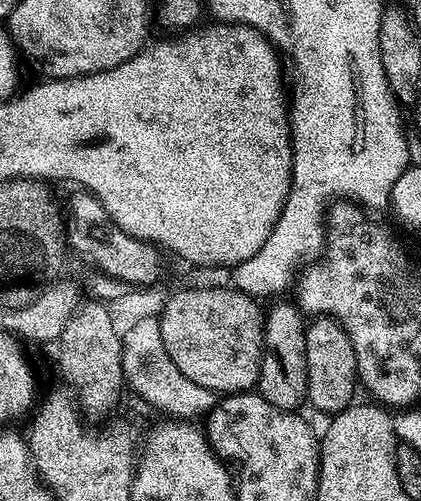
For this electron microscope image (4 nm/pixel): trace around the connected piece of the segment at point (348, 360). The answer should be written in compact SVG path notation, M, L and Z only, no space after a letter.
M316 315L306 325L307 400L327 415L335 415L353 404L358 390L358 370L350 335L335 317Z

